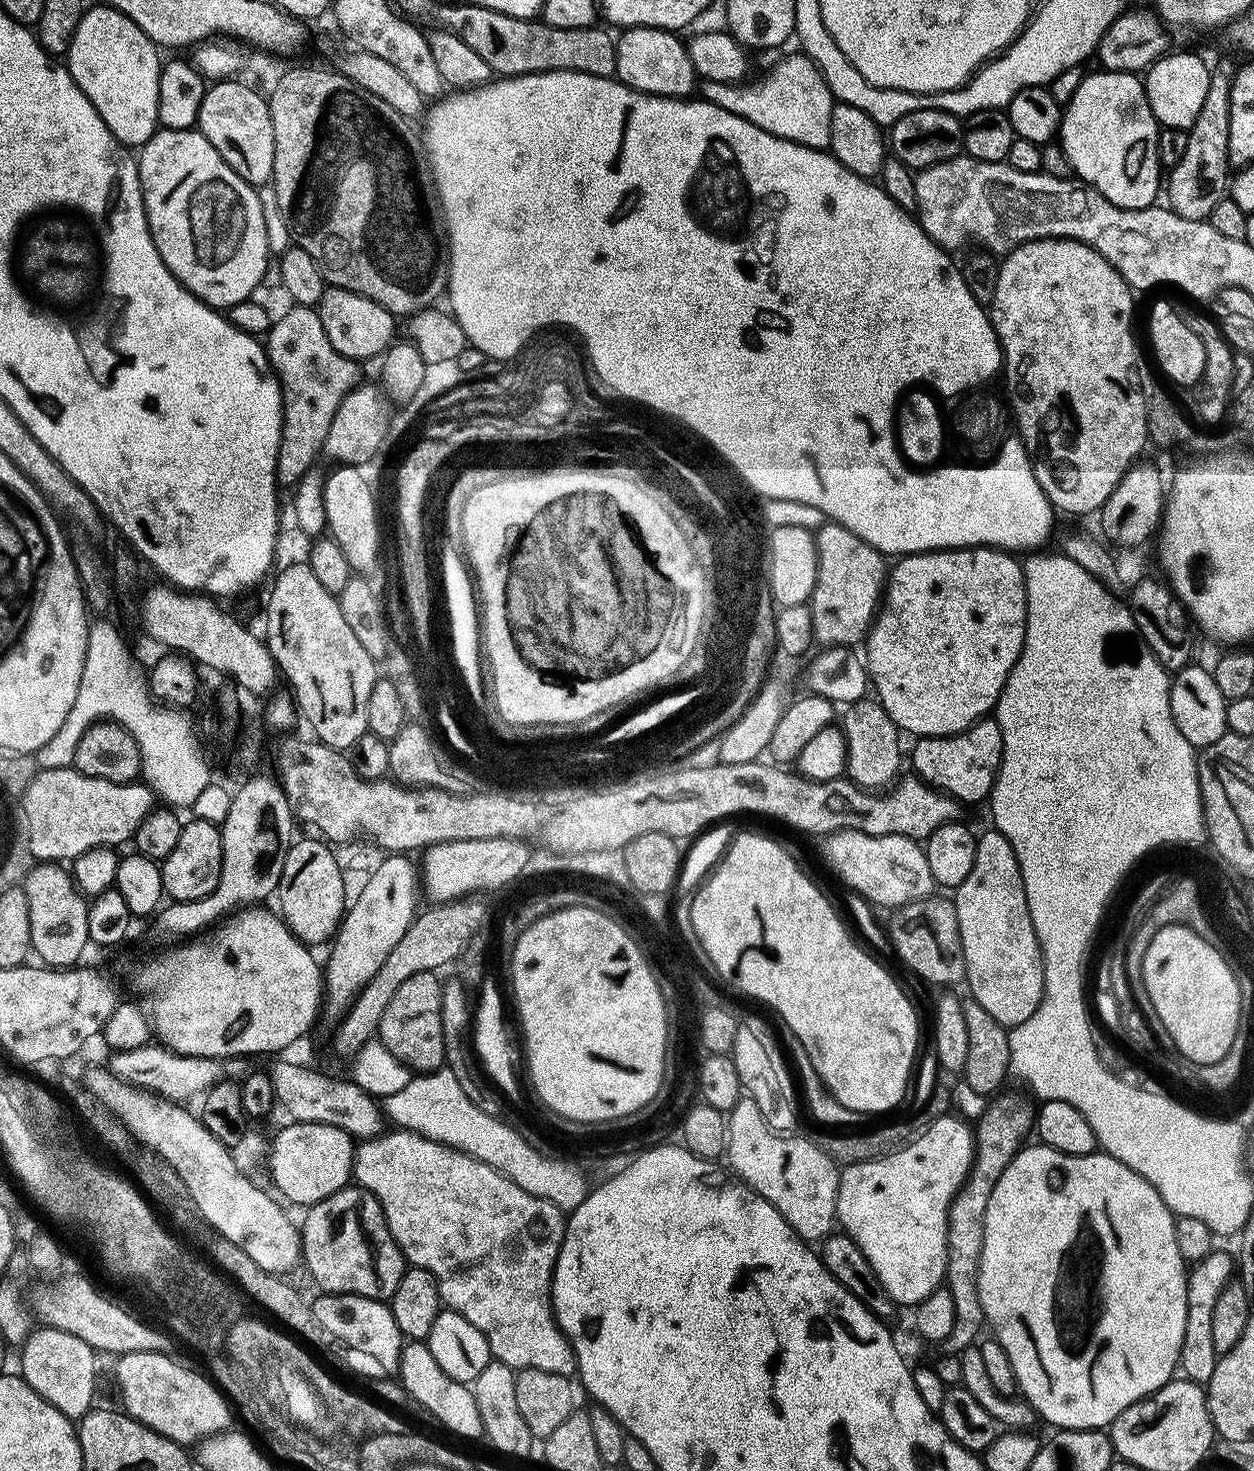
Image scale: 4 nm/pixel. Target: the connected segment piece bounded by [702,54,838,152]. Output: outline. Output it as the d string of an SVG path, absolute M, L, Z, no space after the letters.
M807 54L799 55L786 57L761 80L753 79L742 84L707 82L703 85L703 99L722 110L730 110L730 114L738 114L738 118L766 130L766 134L774 134L779 140L828 152L832 147L830 133L838 101L821 74L820 67Z

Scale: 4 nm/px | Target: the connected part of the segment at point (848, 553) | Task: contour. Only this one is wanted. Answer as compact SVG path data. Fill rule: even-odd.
M827 523L817 531L816 539L820 568L810 607L817 641L826 648L857 647L867 639L879 615L887 587L887 559L840 524Z

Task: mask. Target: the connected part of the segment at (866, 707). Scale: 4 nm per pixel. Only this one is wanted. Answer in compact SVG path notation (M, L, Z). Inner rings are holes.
M865 698L847 709L849 711L842 716L842 731L844 741L848 744L848 766L846 769L847 779L851 780L857 786L870 786L868 784L888 784L892 786L901 779L900 771L906 768L906 752L900 749L900 739L902 733L897 728L896 723L886 714L886 710L880 705L879 699Z

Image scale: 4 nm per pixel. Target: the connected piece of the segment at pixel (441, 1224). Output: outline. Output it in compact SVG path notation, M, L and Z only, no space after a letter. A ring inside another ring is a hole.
M403 1130L390 1132L377 1136L375 1140L365 1140L357 1147L354 1180L364 1191L378 1198L380 1212L382 1217L384 1216L385 1222L388 1223L387 1231L395 1240L396 1245L404 1252L404 1259L413 1268L429 1271L437 1280L443 1303L451 1311L462 1314L462 1318L466 1318L466 1322L470 1322L470 1326L478 1326L478 1330L482 1330L492 1351L493 1361L504 1363L515 1369L517 1373L526 1370L546 1370L546 1374L575 1377L577 1375L576 1355L571 1342L564 1337L564 1332L560 1329L560 1324L556 1320L556 1311L552 1309L552 1283L558 1266L558 1258L562 1254L564 1245L565 1213L561 1212L558 1206L535 1197L534 1194L527 1193L510 1178L464 1152L459 1152L457 1149L436 1141L427 1140L418 1133Z

